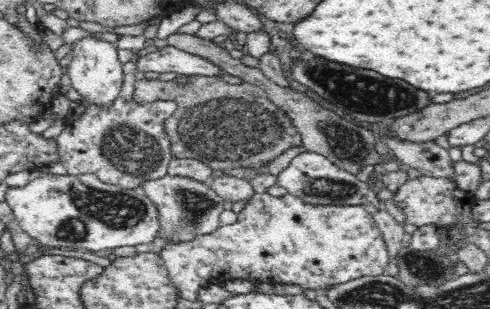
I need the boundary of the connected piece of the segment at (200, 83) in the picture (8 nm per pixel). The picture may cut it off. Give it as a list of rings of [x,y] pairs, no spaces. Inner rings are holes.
[[[179,75],[186,81],[180,83],[177,79],[161,81],[161,79],[137,79],[134,84],[133,98],[137,102],[175,101],[177,110],[166,121],[166,133],[172,142],[174,158],[193,158],[207,163],[215,174],[239,174],[239,178],[255,178],[255,174],[268,172],[268,163],[275,160],[279,154],[291,146],[302,144],[300,134],[292,121],[275,105],[266,92],[257,85],[246,83],[231,85],[221,77],[205,75]]]

